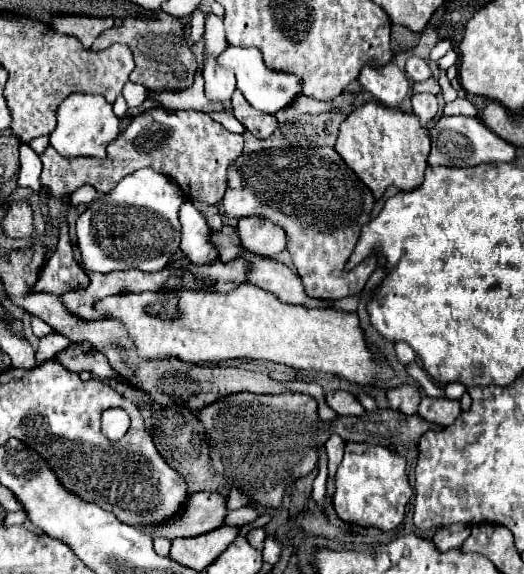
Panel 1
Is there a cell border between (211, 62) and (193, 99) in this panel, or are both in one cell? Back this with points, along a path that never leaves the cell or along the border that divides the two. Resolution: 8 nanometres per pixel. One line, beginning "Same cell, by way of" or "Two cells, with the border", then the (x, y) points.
Two cells, with the border (201, 67), (202, 76), (204, 79), (205, 95), (210, 99), (210, 102), (219, 102), (226, 106)

